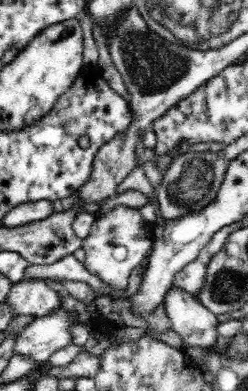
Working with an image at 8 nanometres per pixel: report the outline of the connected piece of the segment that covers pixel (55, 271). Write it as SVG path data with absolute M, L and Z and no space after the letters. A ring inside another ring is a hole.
M74 254L65 255L62 259L52 263L52 265L32 265L26 268L24 278L52 278L58 281L82 281L88 283L93 289L101 289L97 296L108 296L105 291L106 283L99 277L92 275L85 268L85 264L78 261Z

